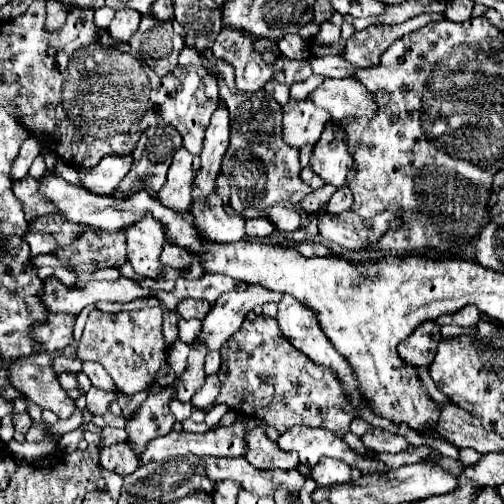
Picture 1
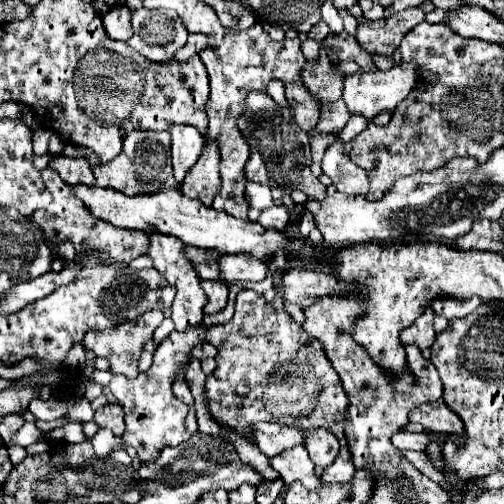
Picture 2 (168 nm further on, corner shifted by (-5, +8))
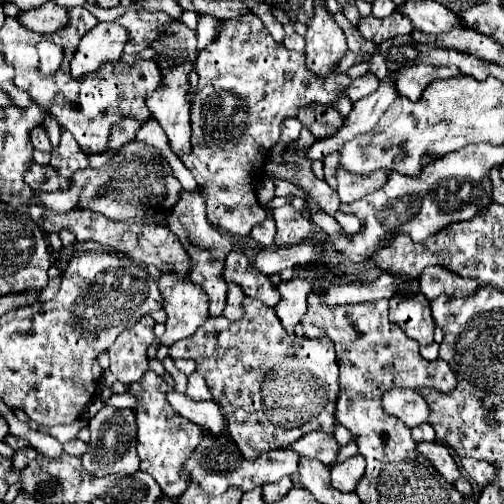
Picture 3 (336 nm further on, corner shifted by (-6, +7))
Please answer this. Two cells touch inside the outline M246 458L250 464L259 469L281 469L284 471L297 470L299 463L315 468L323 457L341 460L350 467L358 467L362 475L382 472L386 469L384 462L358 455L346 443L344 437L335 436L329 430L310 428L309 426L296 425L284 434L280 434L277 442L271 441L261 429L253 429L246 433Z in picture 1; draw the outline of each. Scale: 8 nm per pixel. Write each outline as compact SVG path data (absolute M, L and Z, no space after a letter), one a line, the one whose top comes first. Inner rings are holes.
M296 425L280 434L277 444L281 450L296 451L299 461L310 469L315 468L323 457L341 460L350 467L358 467L362 475L382 472L384 462L358 455L346 443L344 437L335 436L329 430Z
M261 429L246 433L246 458L259 469L281 469L284 471L299 468L299 456L296 451L281 450L277 442L271 441Z

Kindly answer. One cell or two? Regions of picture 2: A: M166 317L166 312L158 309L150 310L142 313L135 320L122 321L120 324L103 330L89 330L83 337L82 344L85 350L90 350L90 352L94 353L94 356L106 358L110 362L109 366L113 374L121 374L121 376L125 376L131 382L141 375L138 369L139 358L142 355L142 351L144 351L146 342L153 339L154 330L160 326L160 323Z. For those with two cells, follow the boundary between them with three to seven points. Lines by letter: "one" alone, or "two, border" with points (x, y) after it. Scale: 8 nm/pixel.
A: one

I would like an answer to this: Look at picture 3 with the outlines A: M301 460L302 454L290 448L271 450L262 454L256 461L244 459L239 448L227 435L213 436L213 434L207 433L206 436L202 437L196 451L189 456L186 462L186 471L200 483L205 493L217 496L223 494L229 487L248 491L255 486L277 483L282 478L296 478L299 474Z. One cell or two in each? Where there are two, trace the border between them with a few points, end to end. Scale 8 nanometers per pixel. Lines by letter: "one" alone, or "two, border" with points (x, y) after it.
A: one

